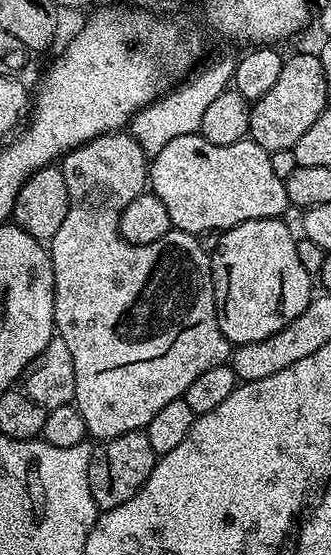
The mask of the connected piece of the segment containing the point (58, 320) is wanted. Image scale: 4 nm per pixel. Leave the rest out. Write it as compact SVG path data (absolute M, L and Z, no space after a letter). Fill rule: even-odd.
M120 130L110 132L104 136L98 136L83 144L79 148L73 149L63 157L61 167L65 174L65 186L69 186L69 214L65 214L65 222L53 234L49 241L49 251L53 262L53 280L55 282L55 301L53 302L53 314L55 315L55 331L57 336L65 342L69 348L69 353L73 356L74 371L76 374L76 392L74 406L85 418L88 437L92 441L102 442L112 440L126 432L137 432L146 429L153 418L157 418L157 413L164 407L169 406L169 402L180 399L185 390L200 374L205 374L205 370L213 370L213 366L221 366L228 363L232 355L233 346L221 334L221 326L217 326L217 310L215 309L215 291L213 290L213 274L211 273L211 256L198 244L196 237L189 232L172 230L165 234L157 242L148 244L131 244L119 232L121 214L133 198L137 198L142 192L149 188L149 157L147 151L136 142L130 131Z

